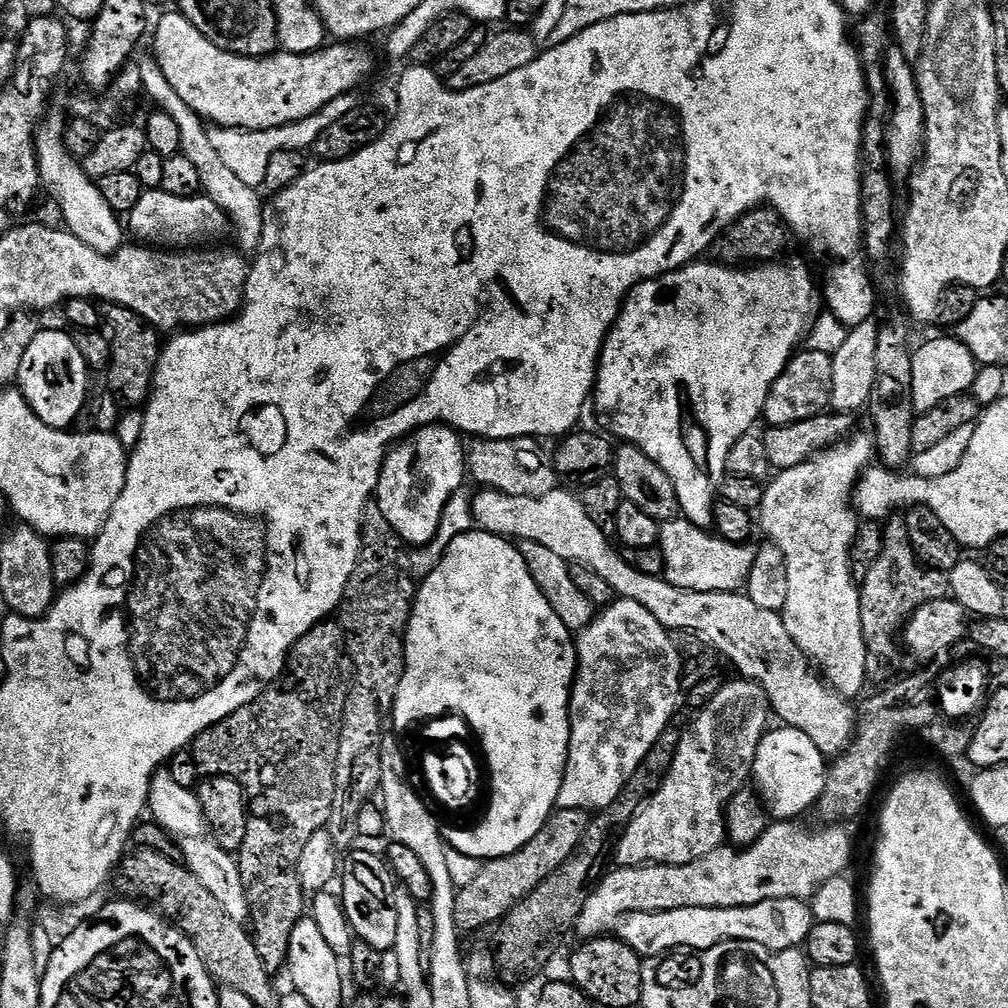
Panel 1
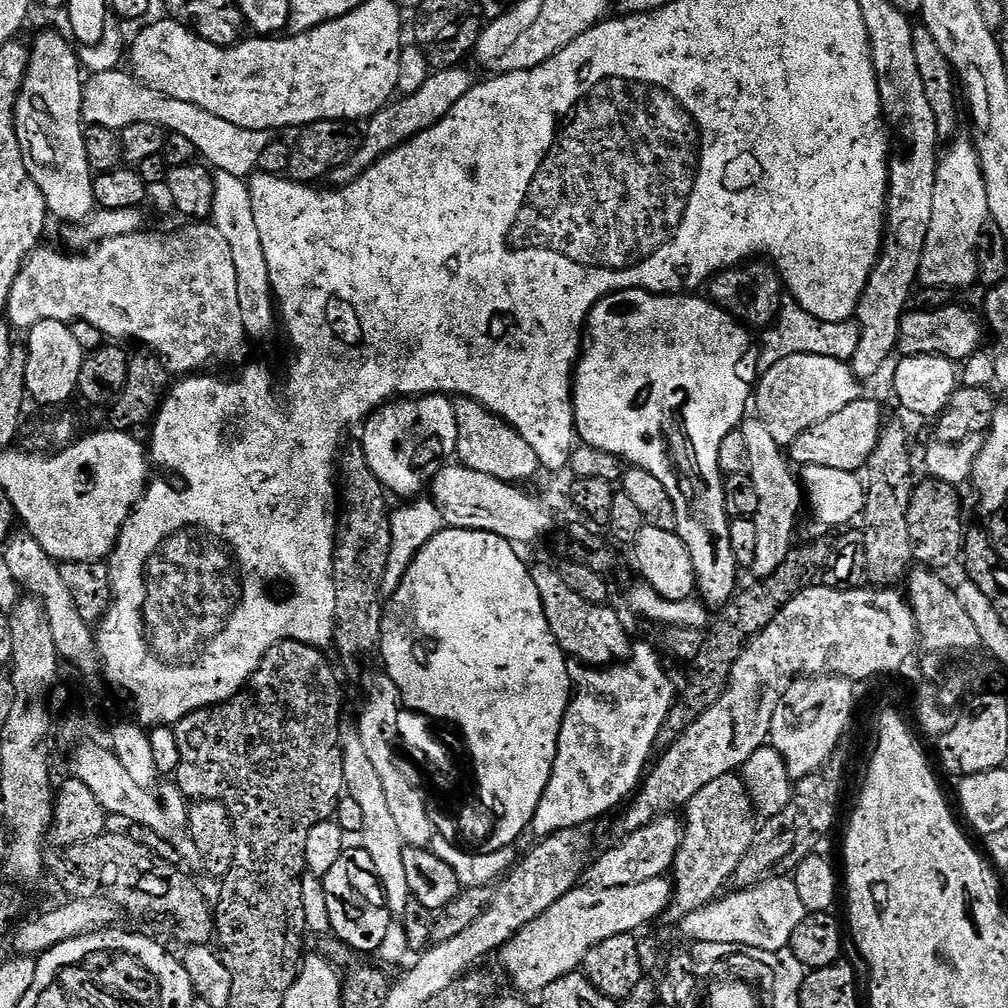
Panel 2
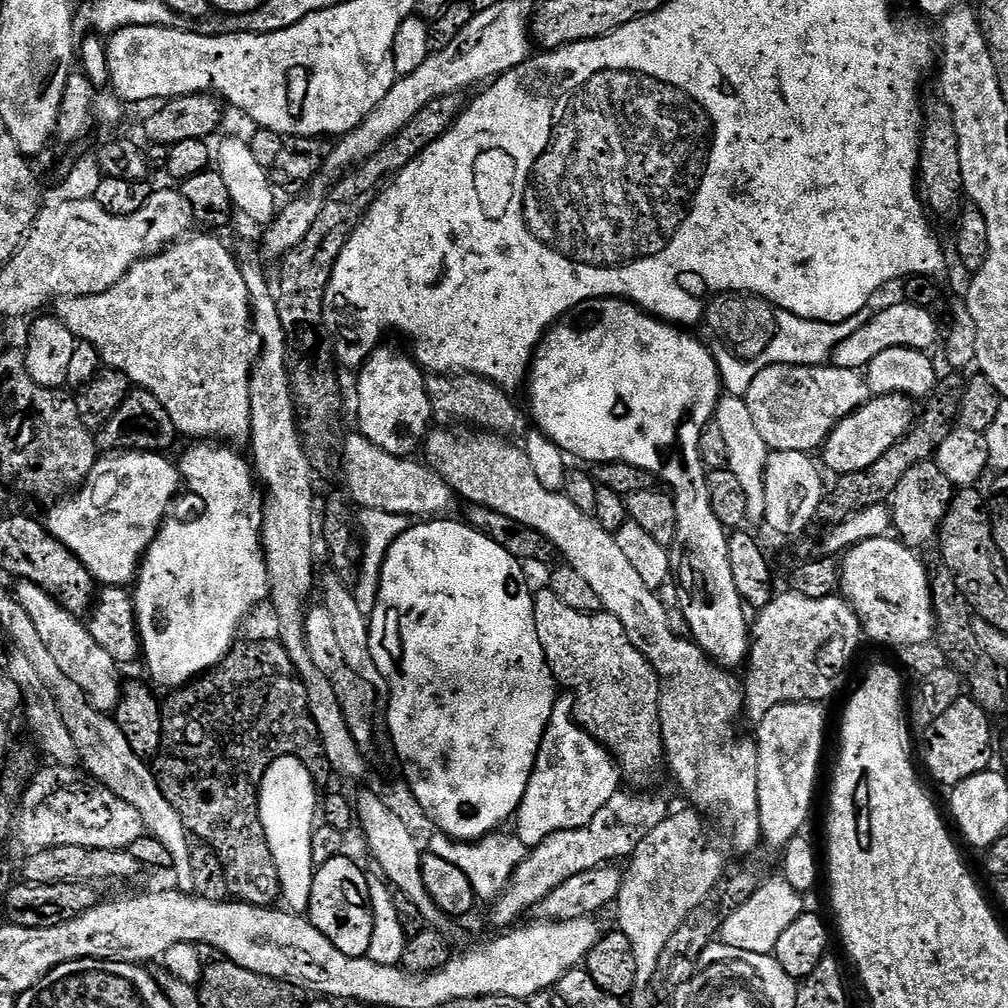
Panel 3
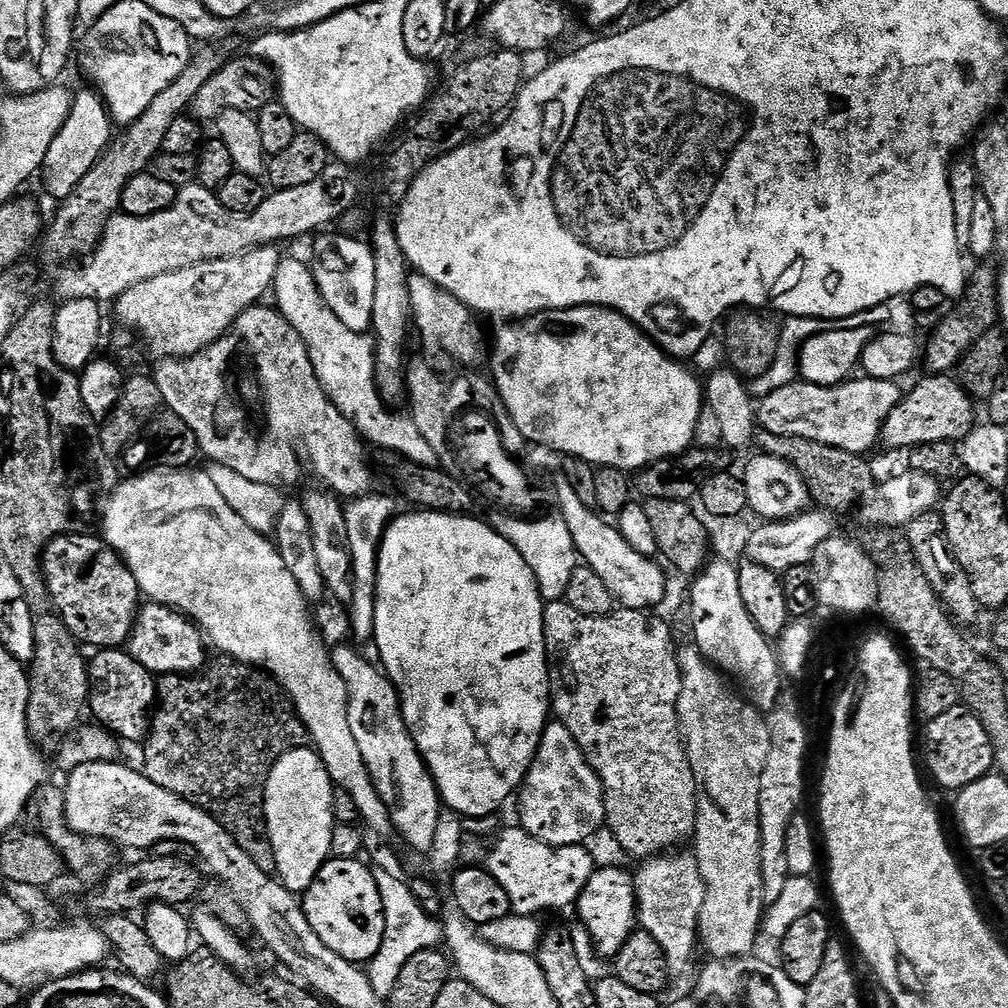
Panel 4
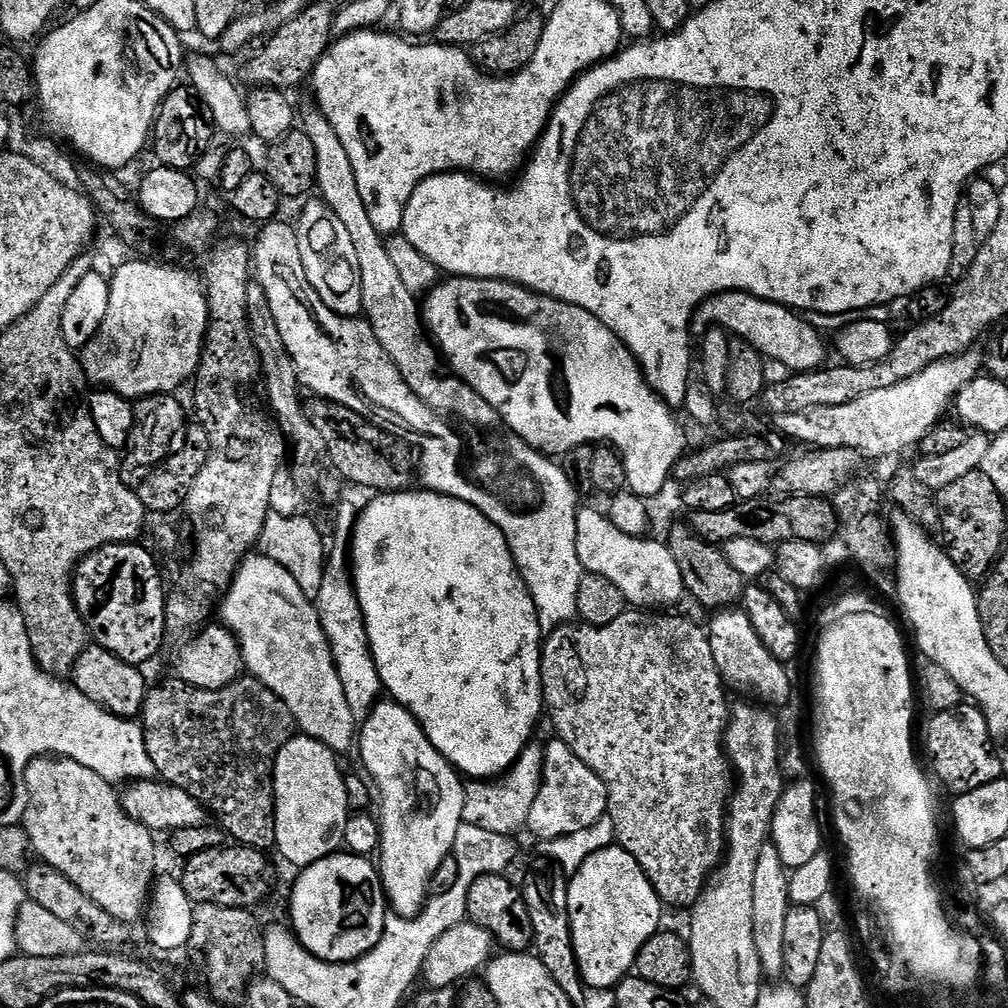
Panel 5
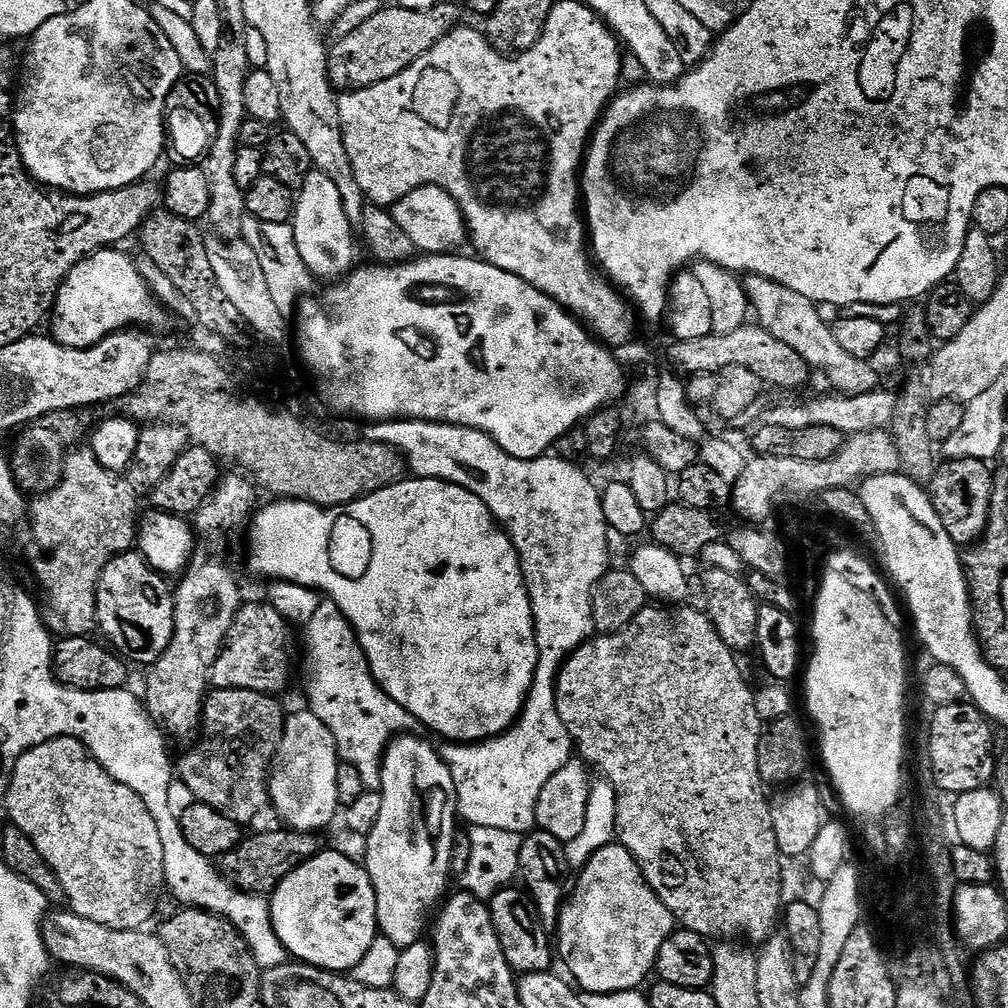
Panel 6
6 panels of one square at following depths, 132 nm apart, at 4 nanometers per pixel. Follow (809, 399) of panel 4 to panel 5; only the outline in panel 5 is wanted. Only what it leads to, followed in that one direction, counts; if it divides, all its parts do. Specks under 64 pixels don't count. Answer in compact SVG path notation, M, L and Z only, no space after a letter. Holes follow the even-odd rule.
M976 350L963 352L942 362L926 366L914 378L889 386L887 390L874 390L874 394L862 394L854 402L842 406L815 408L798 414L782 414L774 424L784 436L801 440L804 446L816 448L849 448L861 457L892 456L903 448L916 446L923 436L941 423L944 411L953 407L957 394L982 372L982 356Z

